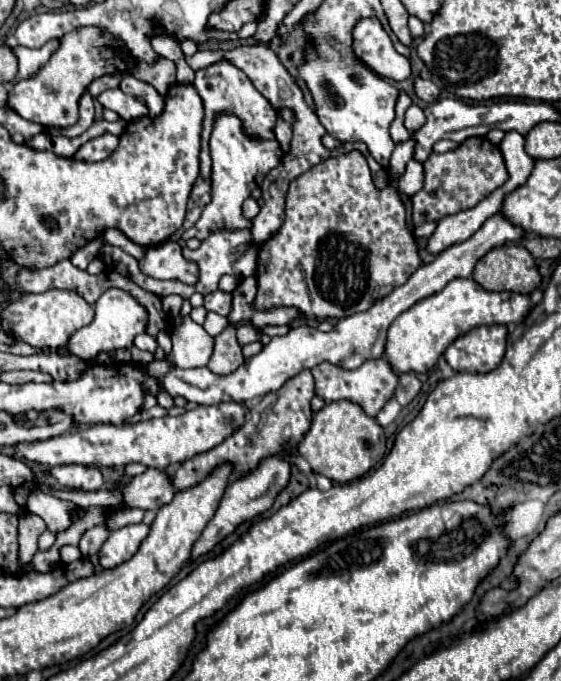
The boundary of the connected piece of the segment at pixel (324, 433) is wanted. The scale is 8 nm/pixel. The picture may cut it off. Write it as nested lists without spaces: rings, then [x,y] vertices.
[[[339,400],[329,402],[313,416],[311,430],[299,442],[297,452],[309,462],[313,472],[327,476],[333,482],[345,484],[355,478],[361,478],[371,468],[375,468],[385,456],[385,434],[383,428],[375,422],[375,418],[365,416],[361,406]]]

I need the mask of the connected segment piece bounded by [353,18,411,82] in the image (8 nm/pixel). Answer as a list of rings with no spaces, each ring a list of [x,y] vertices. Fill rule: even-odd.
[[[375,18],[357,22],[353,30],[353,48],[355,54],[383,78],[401,82],[411,76],[409,60],[393,48],[387,32]]]

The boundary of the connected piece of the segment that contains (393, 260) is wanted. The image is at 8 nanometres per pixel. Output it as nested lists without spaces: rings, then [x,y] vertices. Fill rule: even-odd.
[[[349,152],[337,158],[329,158],[319,166],[313,166],[309,172],[301,174],[299,178],[295,178],[289,184],[287,190],[287,202],[285,202],[285,224],[279,228],[277,234],[273,234],[265,244],[259,246],[259,264],[257,264],[257,296],[253,306],[257,310],[269,310],[275,306],[293,306],[297,310],[301,310],[303,316],[307,318],[345,318],[351,316],[355,312],[363,312],[369,310],[377,300],[385,298],[389,292],[393,292],[397,286],[405,284],[409,280],[409,276],[421,266],[421,258],[417,252],[417,244],[415,244],[415,236],[413,232],[407,228],[407,220],[405,220],[405,206],[401,204],[399,192],[395,186],[387,186],[383,190],[377,190],[373,180],[371,180],[371,172],[369,166],[365,162],[365,158],[359,152]]]

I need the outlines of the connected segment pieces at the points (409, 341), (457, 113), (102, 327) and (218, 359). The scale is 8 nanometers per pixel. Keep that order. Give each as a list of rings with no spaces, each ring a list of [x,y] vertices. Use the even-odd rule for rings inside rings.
[[[455,278],[441,292],[423,298],[407,312],[397,316],[397,320],[393,320],[387,334],[385,358],[397,374],[429,372],[433,370],[445,348],[459,336],[485,324],[519,324],[529,308],[529,294],[487,292],[473,278]]]
[[[445,98],[445,100],[437,100],[437,102],[429,104],[429,106],[425,108],[425,116],[427,116],[425,126],[411,134],[411,140],[415,142],[415,154],[413,154],[413,158],[415,158],[417,162],[425,162],[427,156],[431,154],[431,146],[433,146],[437,140],[443,140],[445,134],[447,134],[449,140],[453,140],[453,142],[457,142],[457,144],[461,144],[463,140],[467,140],[467,138],[471,138],[471,136],[485,136],[491,128],[497,128],[497,124],[493,124],[493,126],[479,126],[479,124],[483,124],[483,116],[485,116],[485,114],[487,114],[487,106],[481,106],[481,104],[471,106],[471,104],[465,104],[465,102],[455,100],[455,98]]]
[[[109,288],[107,292],[101,294],[101,298],[95,302],[95,318],[89,326],[77,330],[69,344],[65,346],[71,354],[83,358],[85,362],[93,360],[99,352],[111,352],[111,350],[119,350],[119,348],[131,348],[133,346],[133,338],[137,334],[143,334],[147,328],[147,310],[137,304],[127,292],[119,290],[119,288]]]
[[[229,326],[215,338],[215,352],[213,352],[207,368],[211,372],[217,372],[219,376],[227,376],[229,372],[235,372],[243,362],[245,362],[245,358],[241,354],[241,346],[237,344],[235,328]]]

